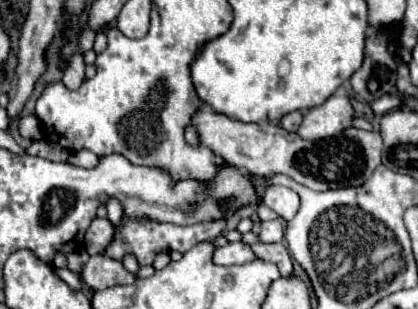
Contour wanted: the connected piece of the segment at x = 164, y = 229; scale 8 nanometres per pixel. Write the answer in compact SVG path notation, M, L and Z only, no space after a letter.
M123 216L123 228L115 230L115 240L109 244L109 248L105 250L105 254L109 258L115 260L123 260L125 254L135 254L141 266L153 264L153 258L159 252L187 252L189 248L193 248L193 244L203 242L203 240L213 240L219 236L219 232L223 232L225 228L225 220L217 220L217 222L205 222L205 224L195 224L195 226L175 226L175 224L157 224L157 222L135 222L129 220L127 216Z

